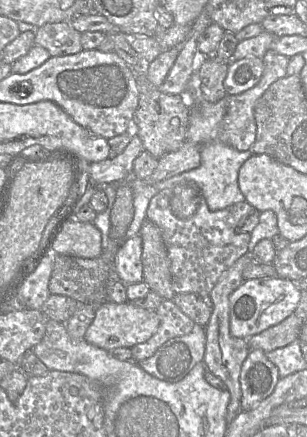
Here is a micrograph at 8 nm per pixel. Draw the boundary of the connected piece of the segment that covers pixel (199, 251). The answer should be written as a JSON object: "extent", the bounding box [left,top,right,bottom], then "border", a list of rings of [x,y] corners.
{"extent":[147,182,255,294],"border":[[[180,182],[152,197],[147,209],[147,219],[162,231],[170,259],[172,289],[176,294],[210,294],[220,276],[249,252],[251,233],[240,231],[238,225],[252,209],[255,208],[243,201],[212,211],[195,182]]]}

